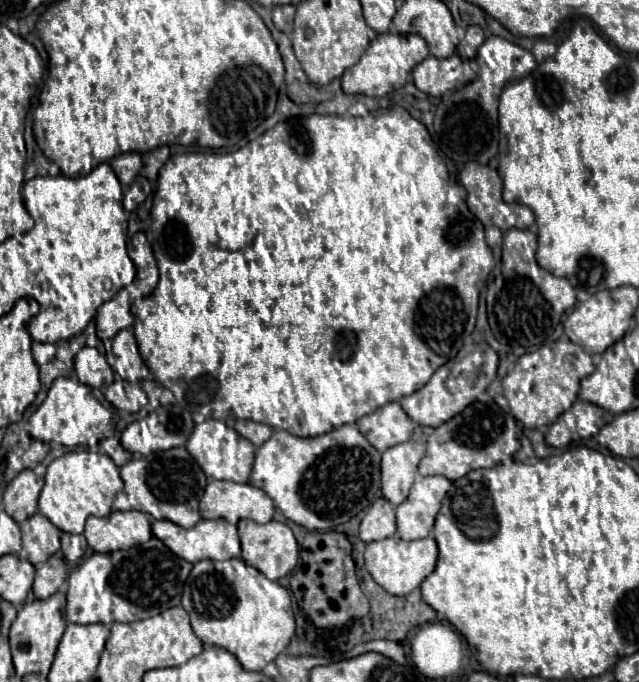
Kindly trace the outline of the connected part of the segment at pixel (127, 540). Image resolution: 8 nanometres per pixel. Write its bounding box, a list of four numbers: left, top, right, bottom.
[85,512,151,552]

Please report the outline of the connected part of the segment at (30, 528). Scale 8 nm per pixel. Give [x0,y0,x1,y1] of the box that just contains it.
[21,514,61,566]

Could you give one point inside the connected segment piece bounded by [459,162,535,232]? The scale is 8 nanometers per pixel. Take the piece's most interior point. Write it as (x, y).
(483, 184)

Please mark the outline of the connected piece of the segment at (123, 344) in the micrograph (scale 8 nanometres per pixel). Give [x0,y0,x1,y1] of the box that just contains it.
[112,330,149,384]

